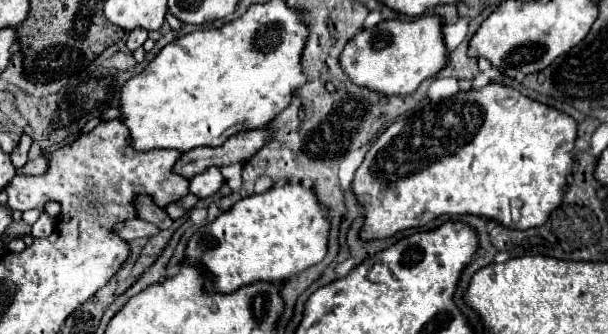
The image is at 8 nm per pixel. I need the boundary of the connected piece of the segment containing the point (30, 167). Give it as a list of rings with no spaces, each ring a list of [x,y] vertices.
[[[38,156],[36,160],[26,162],[22,168],[16,168],[16,174],[34,174],[34,176],[38,176],[44,170],[46,170],[46,158],[44,156]]]

